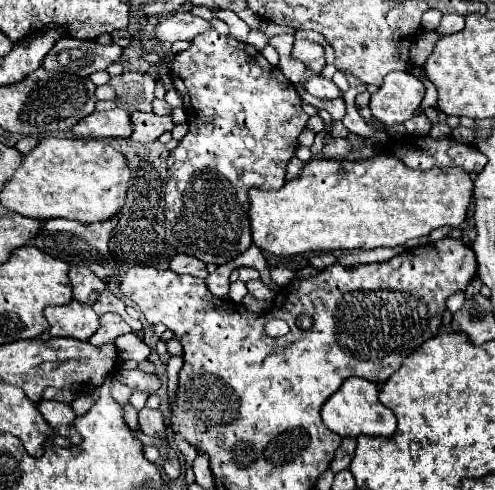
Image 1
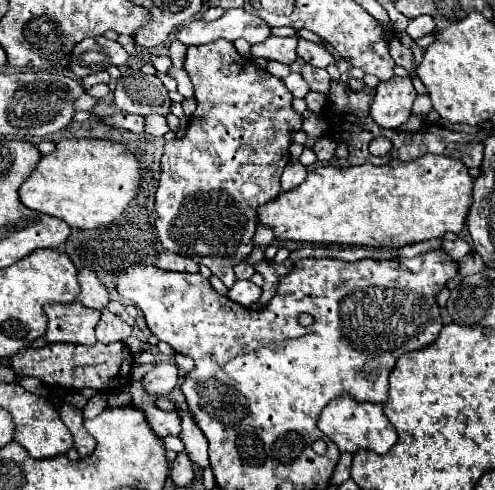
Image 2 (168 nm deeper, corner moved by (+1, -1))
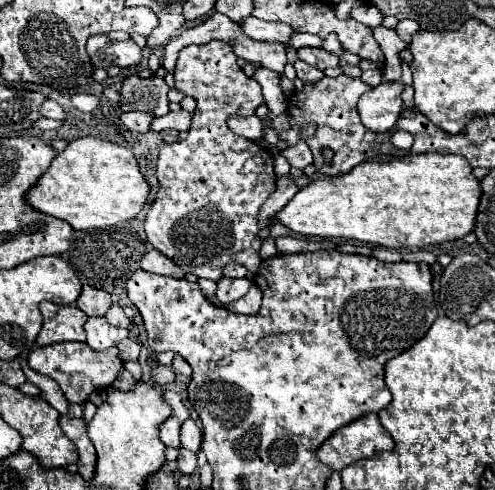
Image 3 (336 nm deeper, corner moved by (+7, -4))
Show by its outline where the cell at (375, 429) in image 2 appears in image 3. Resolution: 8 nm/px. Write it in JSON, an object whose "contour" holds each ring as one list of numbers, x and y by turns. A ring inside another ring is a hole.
{"contour":[[369,413,335,431,331,439,319,447,317,457,333,471,341,471,359,459,371,457,379,451,391,451,393,447,395,443,379,423,379,417]]}

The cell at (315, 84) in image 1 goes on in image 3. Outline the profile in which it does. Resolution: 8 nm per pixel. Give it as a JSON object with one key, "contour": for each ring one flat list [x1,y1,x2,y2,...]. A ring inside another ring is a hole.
{"contour":[[301,59,295,61,295,71,297,71,297,77,299,77,301,81,305,81,305,83,315,83,317,79,321,79,321,77,325,75,323,71,319,71,319,69,307,65,307,63,301,61]]}

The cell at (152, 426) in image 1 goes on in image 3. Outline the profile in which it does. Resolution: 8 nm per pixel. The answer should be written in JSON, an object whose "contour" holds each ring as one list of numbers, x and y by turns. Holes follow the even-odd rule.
{"contour":[[169,417,163,425,161,425,161,441,165,443,165,447,175,447,179,449,179,419,177,417]]}

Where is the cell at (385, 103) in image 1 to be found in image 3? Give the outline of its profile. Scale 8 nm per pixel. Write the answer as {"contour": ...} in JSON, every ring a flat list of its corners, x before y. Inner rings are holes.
{"contour":[[383,81,377,87,363,93,357,105,363,125,375,133,391,131,403,109,401,93,403,85,389,81]]}

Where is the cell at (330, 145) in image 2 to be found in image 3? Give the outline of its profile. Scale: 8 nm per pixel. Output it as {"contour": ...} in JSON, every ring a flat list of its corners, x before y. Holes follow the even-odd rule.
{"contour":[[299,141,297,145,291,145,287,149,283,149,281,155,289,161,291,167,297,167,297,169,305,169,307,165,313,163,313,155,311,155,307,143,303,143,303,141]]}

